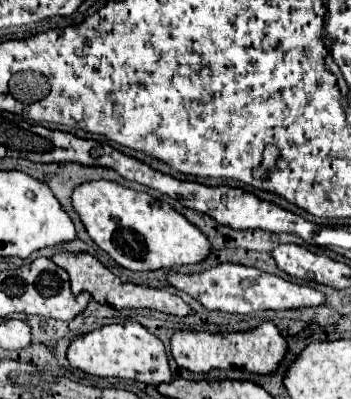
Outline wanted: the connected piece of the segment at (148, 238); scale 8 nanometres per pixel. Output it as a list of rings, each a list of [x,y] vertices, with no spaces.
[[[98,180],[78,186],[72,194],[72,204],[90,238],[120,266],[132,272],[154,272],[160,268],[198,264],[212,254],[212,244],[198,226],[190,224],[168,202],[156,200],[146,192]]]

